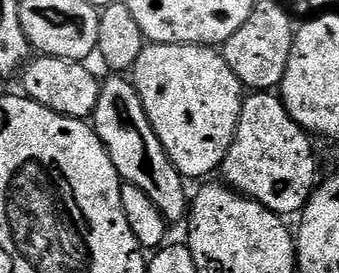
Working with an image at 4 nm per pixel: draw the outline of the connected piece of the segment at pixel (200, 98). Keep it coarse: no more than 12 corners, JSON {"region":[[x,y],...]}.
{"region":[[145,45],[130,81],[185,179],[221,169],[246,91],[211,46]]}

